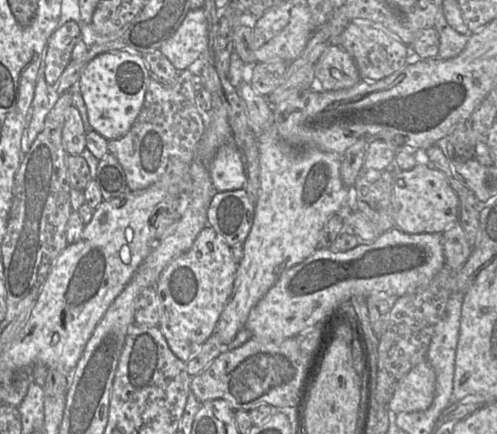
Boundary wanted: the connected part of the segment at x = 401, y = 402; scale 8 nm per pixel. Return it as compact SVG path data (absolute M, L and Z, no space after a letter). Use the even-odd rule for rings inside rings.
M425 358L398 382L388 409L396 414L427 410L435 397L435 388L435 372Z

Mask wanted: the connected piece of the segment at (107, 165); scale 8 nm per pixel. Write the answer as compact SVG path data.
M110 152L99 160L95 180L103 200L122 196L129 191L123 167Z

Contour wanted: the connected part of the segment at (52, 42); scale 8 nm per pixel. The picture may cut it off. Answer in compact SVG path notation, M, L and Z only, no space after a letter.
M68 21L57 27L50 36L44 51L44 77L49 86L53 86L71 61L71 52L81 40L78 24Z

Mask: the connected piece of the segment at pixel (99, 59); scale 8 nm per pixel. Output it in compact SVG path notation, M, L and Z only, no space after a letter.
M109 51L94 57L86 65L78 81L93 130L106 140L119 139L126 135L143 107L149 75L141 54Z

